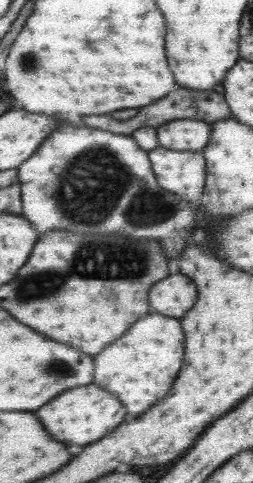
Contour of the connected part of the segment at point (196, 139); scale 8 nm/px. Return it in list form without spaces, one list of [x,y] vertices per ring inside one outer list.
[[[183,118],[166,121],[155,131],[158,145],[165,149],[199,152],[209,141],[210,124]]]

